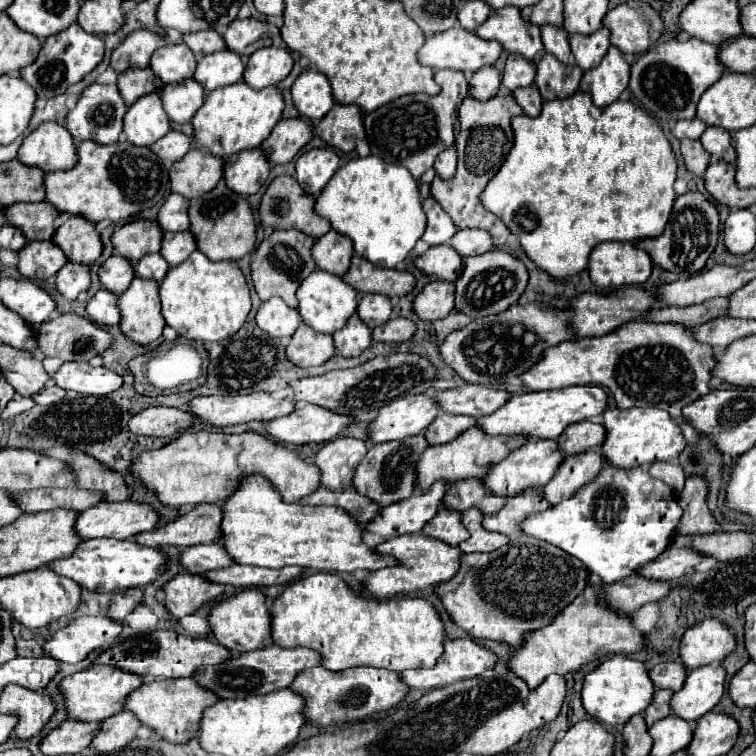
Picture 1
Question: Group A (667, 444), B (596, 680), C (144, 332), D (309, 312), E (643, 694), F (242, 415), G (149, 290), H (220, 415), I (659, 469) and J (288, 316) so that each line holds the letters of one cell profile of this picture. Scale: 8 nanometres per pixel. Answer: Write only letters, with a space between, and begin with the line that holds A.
A
B E
C G
D
F H
I
J

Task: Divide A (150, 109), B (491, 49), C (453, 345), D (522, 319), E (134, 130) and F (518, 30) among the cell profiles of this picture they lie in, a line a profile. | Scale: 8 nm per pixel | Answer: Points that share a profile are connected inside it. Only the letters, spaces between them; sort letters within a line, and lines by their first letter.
A E
B
C D
F

